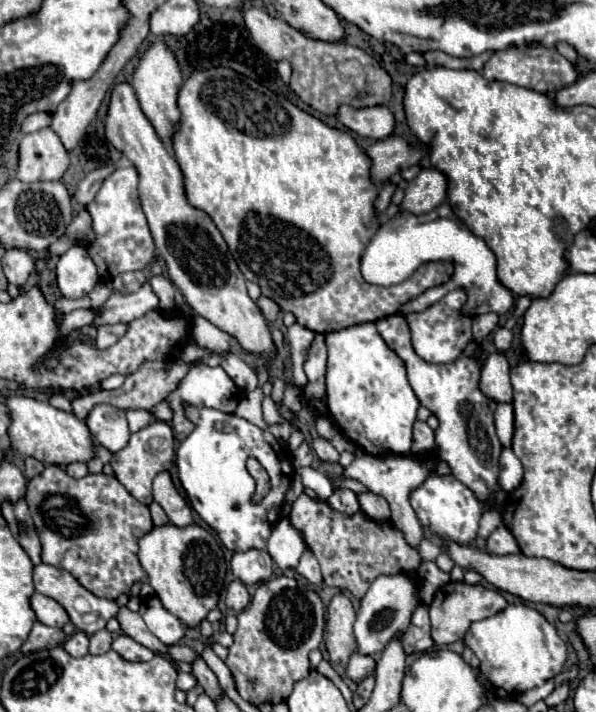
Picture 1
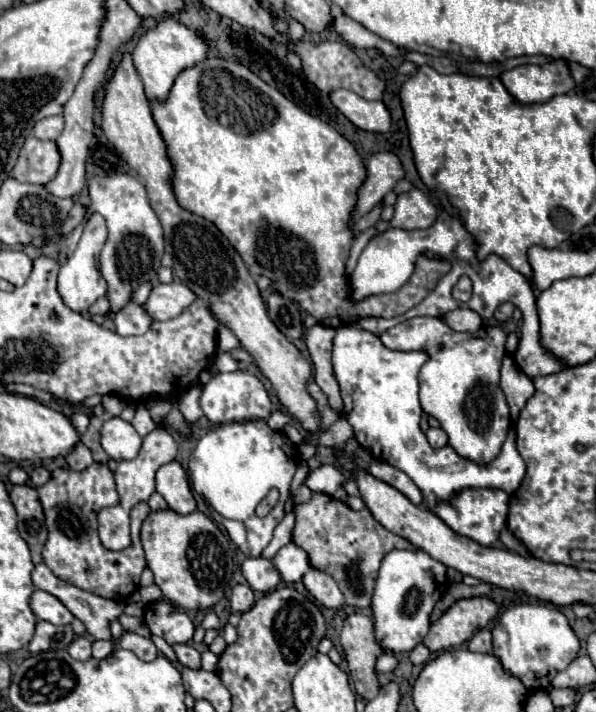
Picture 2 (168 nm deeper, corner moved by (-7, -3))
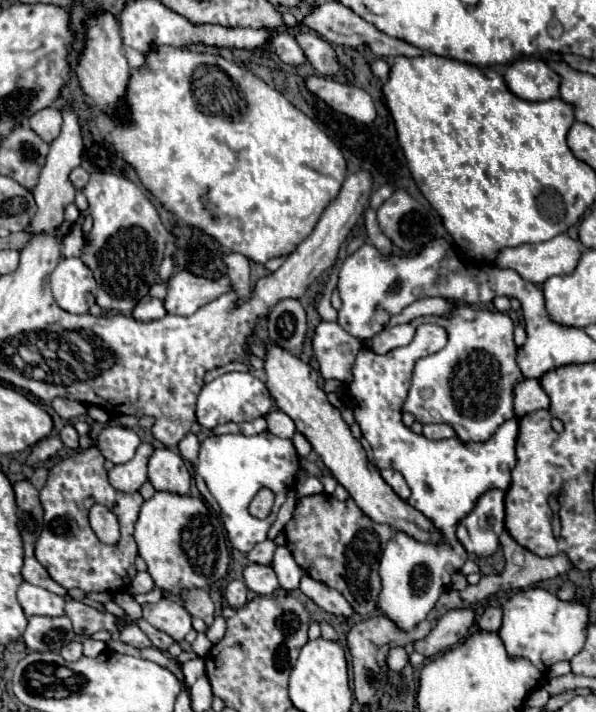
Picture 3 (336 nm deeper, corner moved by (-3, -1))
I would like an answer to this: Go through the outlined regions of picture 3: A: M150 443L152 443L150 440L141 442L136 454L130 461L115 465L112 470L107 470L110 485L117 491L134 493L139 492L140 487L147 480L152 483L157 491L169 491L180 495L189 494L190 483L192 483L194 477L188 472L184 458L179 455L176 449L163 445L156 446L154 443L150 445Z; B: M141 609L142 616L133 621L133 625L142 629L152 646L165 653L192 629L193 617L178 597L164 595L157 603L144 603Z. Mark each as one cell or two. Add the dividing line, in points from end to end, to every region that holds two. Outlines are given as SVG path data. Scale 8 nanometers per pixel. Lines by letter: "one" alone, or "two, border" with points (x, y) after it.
A: two, border (156, 446), (147, 459), (147, 479)
B: two, border (142, 616), (157, 629), (163, 630), (175, 642)

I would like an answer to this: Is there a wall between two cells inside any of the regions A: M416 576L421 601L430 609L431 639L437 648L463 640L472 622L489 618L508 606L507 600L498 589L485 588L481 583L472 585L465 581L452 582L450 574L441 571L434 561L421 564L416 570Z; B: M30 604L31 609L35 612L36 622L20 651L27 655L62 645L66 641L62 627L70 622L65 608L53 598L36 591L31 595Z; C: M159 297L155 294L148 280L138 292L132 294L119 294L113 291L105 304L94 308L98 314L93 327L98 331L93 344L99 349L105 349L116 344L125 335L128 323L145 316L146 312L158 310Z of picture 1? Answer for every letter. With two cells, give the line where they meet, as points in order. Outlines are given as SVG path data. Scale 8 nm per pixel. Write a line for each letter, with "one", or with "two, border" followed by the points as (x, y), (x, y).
A: two, border (451, 581), (434, 594), (429, 606)
B: two, border (36, 621), (38, 620), (47, 625), (61, 628)
C: two, border (127, 323), (104, 323), (97, 328)

